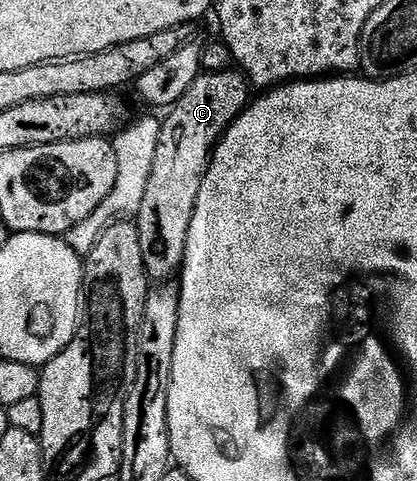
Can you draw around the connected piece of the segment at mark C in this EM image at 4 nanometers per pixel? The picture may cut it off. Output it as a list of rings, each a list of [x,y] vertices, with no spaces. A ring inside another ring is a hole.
[[[240,70],[207,71],[198,74],[197,79],[191,81],[191,89],[187,89],[187,93],[183,93],[183,97],[179,97],[179,101],[175,101],[175,105],[164,112],[159,129],[159,146],[155,148],[155,161],[151,165],[151,178],[147,180],[143,205],[139,205],[135,216],[139,249],[143,251],[143,265],[150,280],[165,281],[172,276],[169,274],[180,272],[181,265],[185,262],[187,233],[191,229],[191,217],[195,213],[195,201],[199,197],[199,185],[203,185],[203,177],[209,168],[209,158],[213,156],[213,148],[226,129],[249,106],[249,91],[251,92],[251,84]]]

